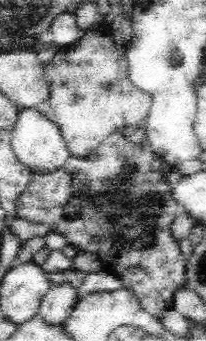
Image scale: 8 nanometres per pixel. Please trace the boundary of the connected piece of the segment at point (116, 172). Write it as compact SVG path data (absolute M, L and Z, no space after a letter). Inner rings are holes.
M115 130L107 136L107 140L97 146L85 160L79 160L79 158L69 158L69 162L59 170L59 172L53 172L49 176L33 176L31 182L29 182L29 188L21 194L21 198L17 200L17 216L25 218L25 220L31 220L31 222L41 222L41 224L49 224L53 234L61 234L69 240L69 244L73 248L77 248L77 252L95 252L101 256L101 260L105 262L105 270L107 272L113 272L113 274L119 274L127 286L127 290L133 290L135 296L141 300L141 306L151 312L153 316L159 314L161 310L173 306L173 296L175 296L175 290L177 286L185 284L185 276L187 276L187 256L181 254L179 250L179 238L173 236L173 220L177 218L181 206L177 202L177 196L173 194L175 186L171 186L167 182L167 174L159 174L159 172L153 172L153 160L157 158L157 154L149 148L147 142L135 142L129 138L129 134L125 130Z

